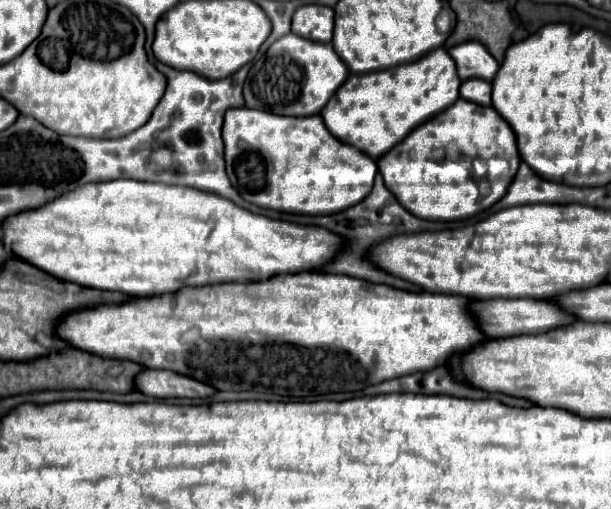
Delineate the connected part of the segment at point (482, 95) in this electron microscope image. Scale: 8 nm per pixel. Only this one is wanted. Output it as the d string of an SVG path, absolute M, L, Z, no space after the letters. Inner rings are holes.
M469 79L469 81L461 83L459 93L467 101L473 101L479 105L491 105L491 83L487 83L487 81Z

